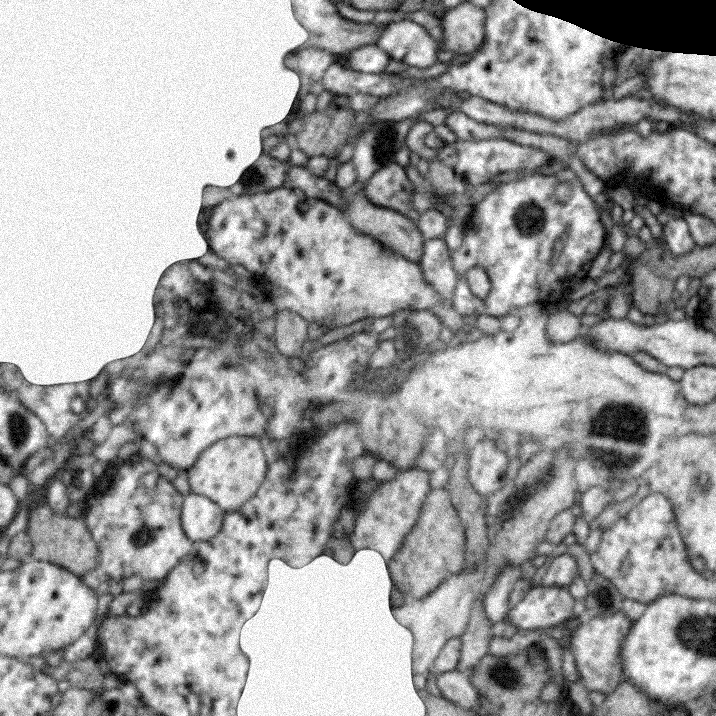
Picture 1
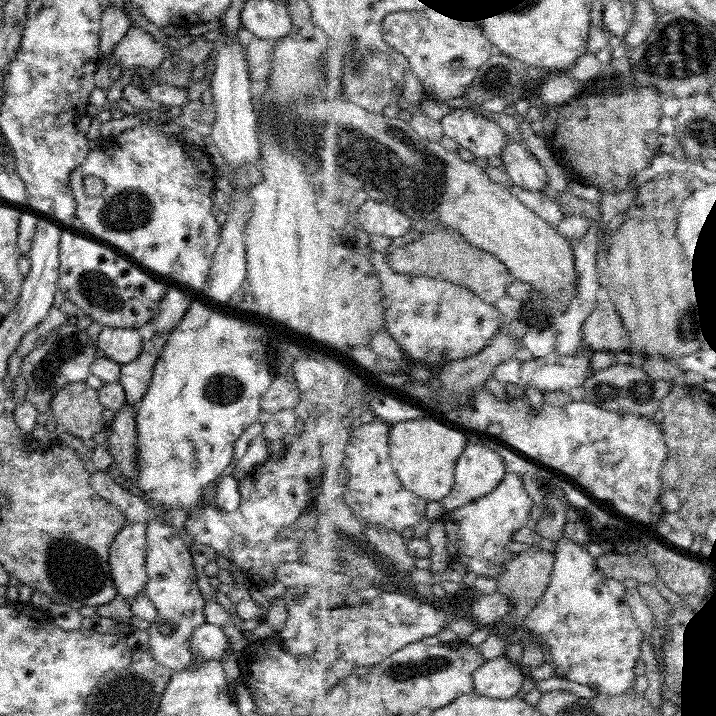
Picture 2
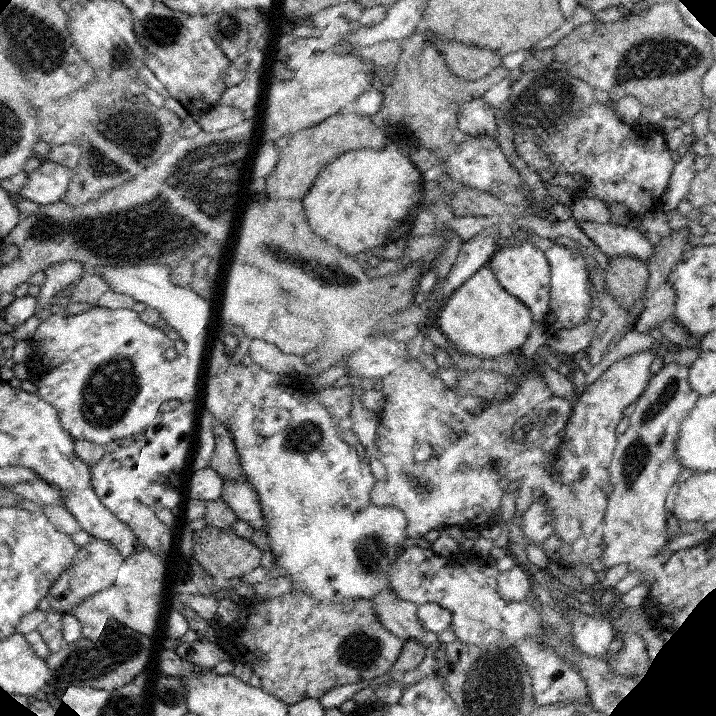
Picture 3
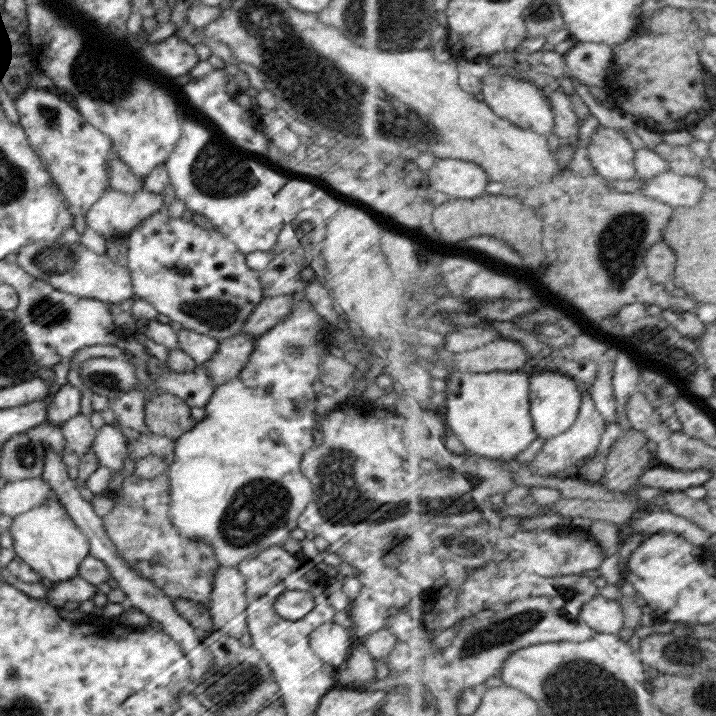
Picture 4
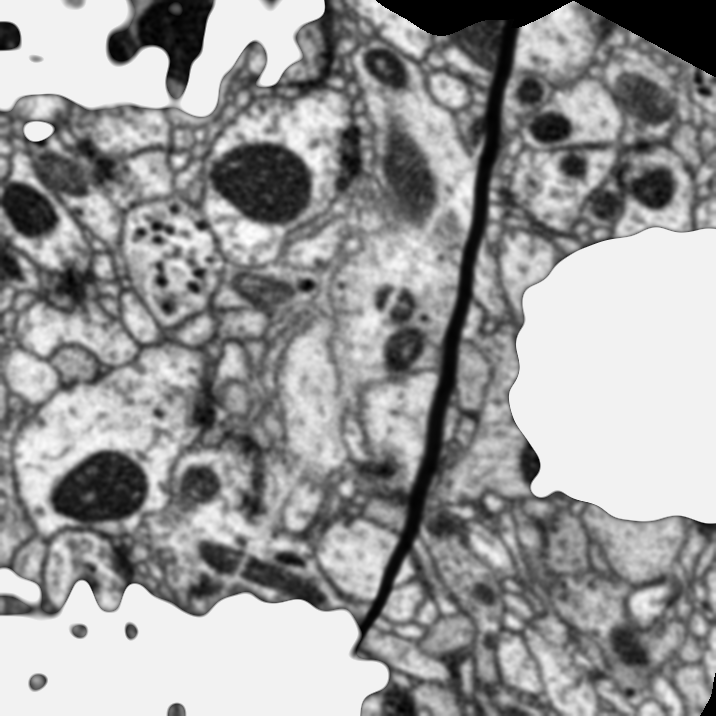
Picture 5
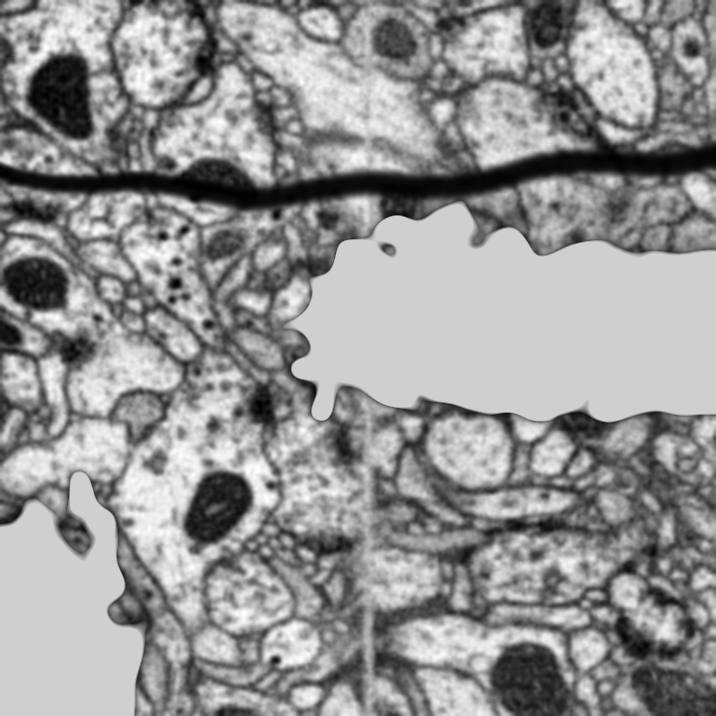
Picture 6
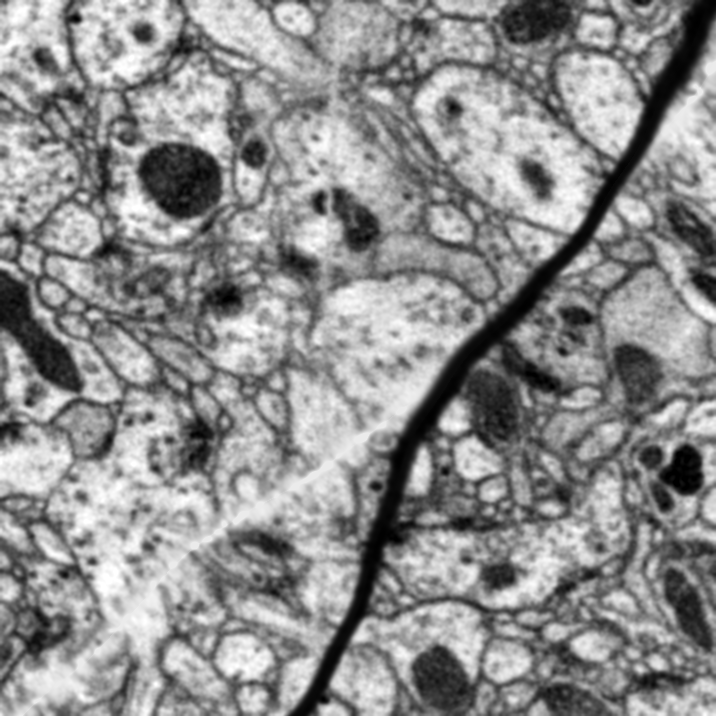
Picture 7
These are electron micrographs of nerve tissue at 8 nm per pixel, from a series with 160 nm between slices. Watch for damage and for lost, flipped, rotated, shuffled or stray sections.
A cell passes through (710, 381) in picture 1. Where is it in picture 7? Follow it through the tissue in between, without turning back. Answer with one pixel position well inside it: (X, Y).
(292, 15)

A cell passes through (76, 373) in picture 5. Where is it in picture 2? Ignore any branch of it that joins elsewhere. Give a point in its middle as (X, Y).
(75, 408)

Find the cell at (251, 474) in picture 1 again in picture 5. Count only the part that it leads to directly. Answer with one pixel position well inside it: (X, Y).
(362, 558)

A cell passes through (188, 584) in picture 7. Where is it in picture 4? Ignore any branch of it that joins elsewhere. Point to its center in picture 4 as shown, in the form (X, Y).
(301, 678)

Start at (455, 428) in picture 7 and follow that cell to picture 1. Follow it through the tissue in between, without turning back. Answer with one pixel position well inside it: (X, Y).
(200, 521)

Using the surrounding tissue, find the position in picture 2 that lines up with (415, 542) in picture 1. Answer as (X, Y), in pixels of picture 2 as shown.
(455, 278)

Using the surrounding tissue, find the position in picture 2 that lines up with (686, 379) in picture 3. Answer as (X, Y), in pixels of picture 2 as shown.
(491, 664)

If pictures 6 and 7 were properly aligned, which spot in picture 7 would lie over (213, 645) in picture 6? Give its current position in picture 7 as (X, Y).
(155, 645)

